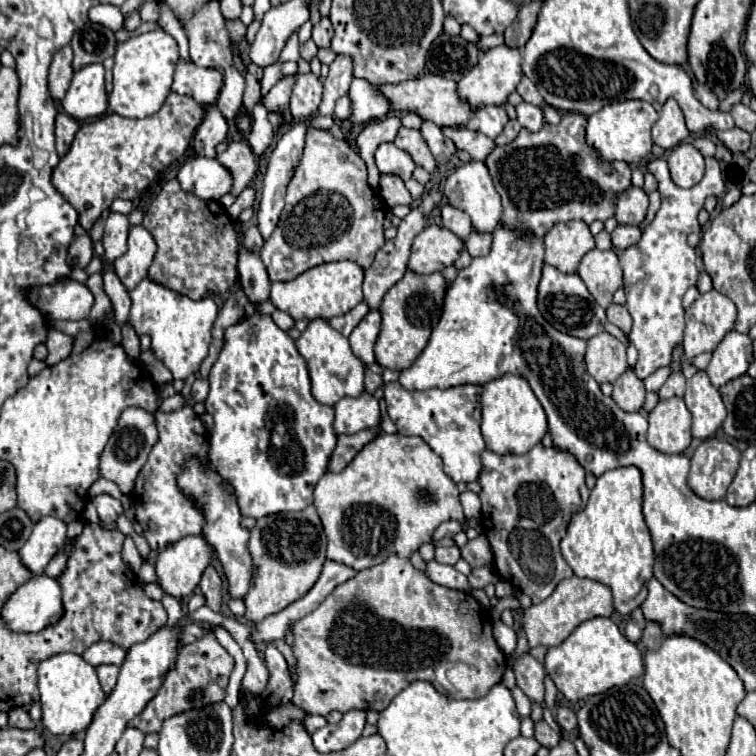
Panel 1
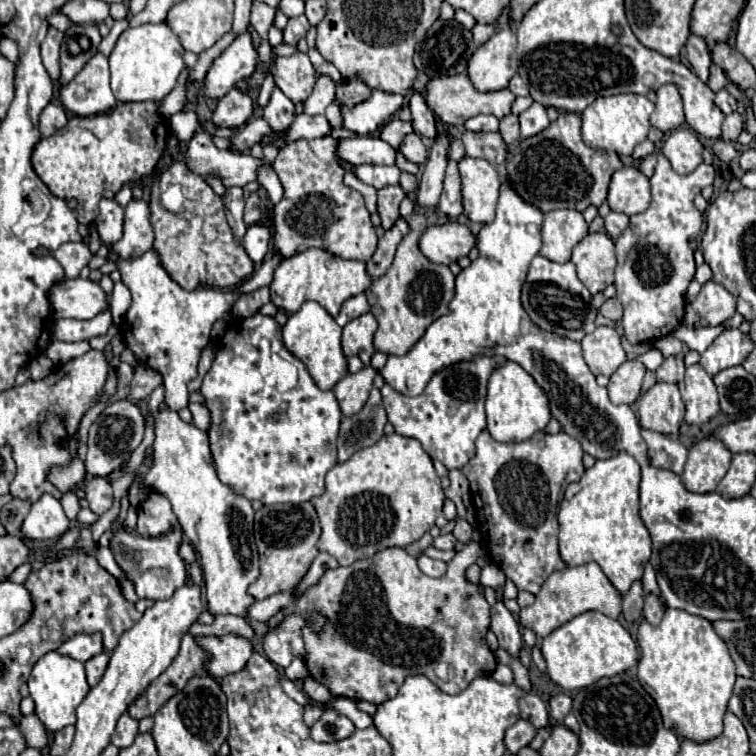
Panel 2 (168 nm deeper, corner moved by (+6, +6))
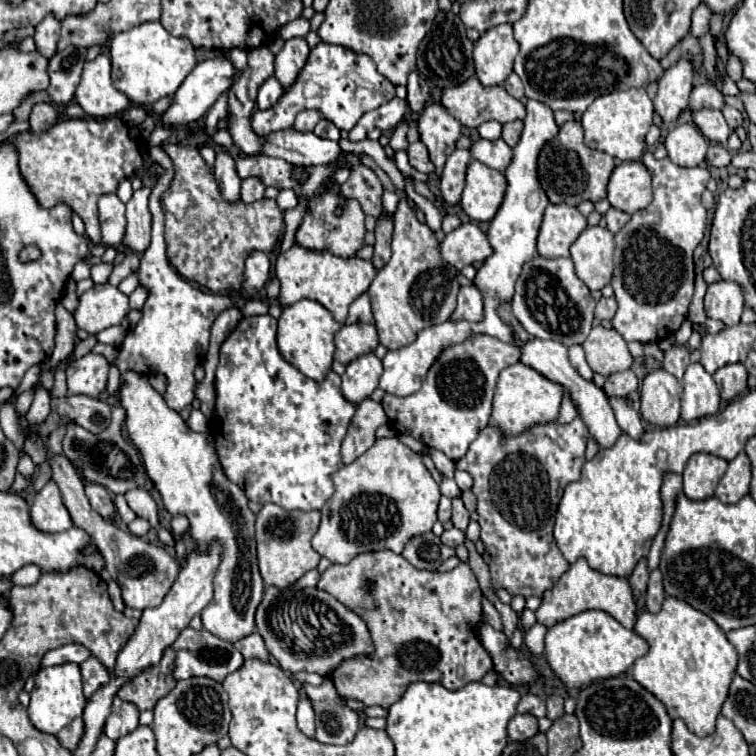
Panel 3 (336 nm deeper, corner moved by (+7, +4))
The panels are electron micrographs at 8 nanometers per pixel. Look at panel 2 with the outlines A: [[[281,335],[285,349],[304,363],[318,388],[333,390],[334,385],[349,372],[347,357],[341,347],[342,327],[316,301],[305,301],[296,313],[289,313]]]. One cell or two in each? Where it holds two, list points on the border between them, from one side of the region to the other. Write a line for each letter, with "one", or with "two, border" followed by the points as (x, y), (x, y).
A: one

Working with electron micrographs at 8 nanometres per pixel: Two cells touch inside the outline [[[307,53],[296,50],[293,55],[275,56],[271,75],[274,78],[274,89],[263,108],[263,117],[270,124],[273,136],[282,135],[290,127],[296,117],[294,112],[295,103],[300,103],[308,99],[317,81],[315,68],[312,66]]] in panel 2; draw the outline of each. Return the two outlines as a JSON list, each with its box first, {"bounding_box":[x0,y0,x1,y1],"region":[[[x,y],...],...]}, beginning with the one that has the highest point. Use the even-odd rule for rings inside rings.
[{"bounding_box":[271,50,317,103],"region":[[[296,50],[293,55],[275,56],[271,75],[275,86],[292,100],[300,103],[308,99],[317,81],[315,68],[307,53]]]},{"bounding_box":[263,86,296,136],"region":[[[274,86],[270,99],[263,108],[263,117],[270,124],[273,136],[282,135],[290,127],[296,117],[294,105],[279,87]]]}]

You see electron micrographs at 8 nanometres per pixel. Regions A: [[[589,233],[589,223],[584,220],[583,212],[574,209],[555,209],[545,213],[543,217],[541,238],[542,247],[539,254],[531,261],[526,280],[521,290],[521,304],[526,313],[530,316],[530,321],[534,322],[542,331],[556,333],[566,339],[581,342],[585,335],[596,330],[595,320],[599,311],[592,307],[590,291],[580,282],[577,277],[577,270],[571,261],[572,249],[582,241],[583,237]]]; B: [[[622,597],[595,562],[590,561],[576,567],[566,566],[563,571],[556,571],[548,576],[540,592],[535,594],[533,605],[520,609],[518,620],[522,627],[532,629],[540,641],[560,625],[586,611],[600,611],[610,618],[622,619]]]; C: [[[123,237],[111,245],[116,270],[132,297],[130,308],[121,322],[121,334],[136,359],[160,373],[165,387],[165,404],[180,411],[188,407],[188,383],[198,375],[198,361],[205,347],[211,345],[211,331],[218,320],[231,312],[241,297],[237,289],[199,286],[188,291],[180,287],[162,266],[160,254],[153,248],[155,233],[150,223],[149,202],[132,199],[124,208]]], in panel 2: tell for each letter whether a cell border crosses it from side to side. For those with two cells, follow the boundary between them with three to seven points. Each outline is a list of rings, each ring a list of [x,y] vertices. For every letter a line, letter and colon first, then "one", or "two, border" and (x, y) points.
A: two, border (539, 254), (556, 262), (570, 261)
B: one
C: two, border (153, 248), (149, 248), (138, 256), (116, 258)

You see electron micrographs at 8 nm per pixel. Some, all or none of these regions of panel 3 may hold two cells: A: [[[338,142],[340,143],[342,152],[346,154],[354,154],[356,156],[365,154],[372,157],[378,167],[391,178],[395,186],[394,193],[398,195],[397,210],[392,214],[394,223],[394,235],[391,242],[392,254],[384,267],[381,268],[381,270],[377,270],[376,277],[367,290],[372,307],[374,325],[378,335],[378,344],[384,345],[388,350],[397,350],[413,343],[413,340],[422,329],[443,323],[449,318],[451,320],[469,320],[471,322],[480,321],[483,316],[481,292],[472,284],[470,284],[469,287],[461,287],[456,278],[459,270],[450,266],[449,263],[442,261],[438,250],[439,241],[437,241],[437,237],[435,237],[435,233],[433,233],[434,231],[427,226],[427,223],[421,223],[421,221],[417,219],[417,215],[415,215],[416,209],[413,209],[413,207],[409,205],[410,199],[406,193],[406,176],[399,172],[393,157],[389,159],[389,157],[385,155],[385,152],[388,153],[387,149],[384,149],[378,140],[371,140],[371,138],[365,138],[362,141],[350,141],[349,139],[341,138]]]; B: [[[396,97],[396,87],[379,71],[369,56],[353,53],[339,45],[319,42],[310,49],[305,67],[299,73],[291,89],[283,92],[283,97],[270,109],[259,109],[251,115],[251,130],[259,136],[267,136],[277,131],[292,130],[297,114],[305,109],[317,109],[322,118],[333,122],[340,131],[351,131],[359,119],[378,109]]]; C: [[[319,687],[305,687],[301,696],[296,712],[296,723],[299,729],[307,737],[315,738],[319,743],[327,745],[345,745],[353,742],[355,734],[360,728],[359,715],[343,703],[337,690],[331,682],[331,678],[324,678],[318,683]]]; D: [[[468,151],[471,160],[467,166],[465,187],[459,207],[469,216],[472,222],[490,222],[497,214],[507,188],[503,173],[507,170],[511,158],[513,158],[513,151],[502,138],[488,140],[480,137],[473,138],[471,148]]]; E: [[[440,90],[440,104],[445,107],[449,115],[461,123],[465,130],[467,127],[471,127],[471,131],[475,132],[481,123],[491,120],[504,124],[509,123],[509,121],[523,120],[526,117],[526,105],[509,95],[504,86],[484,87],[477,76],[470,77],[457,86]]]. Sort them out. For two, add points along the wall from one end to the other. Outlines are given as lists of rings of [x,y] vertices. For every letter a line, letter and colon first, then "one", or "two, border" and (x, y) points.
A: two, border (460, 286), (456, 296), (456, 307), (452, 311), (450, 318)
B: one
C: two, border (307, 695), (314, 708), (314, 737)
D: two, border (471, 160), (476, 159), (502, 173)
E: one

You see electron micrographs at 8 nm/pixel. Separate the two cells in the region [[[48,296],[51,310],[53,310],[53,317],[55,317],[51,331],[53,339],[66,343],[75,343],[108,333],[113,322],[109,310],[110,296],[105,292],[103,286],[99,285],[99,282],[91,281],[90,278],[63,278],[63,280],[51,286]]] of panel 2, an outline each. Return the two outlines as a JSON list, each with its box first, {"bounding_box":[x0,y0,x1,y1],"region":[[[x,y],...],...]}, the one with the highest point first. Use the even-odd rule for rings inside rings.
[{"bounding_box":[48,278,110,320],"region":[[[63,278],[51,286],[48,296],[55,320],[90,320],[109,310],[110,296],[99,282],[90,278]]]},{"bounding_box":[51,310,112,343],"region":[[[110,310],[99,313],[97,317],[90,320],[61,318],[55,320],[51,333],[53,339],[66,343],[75,343],[89,340],[91,337],[106,335],[112,322]]]}]

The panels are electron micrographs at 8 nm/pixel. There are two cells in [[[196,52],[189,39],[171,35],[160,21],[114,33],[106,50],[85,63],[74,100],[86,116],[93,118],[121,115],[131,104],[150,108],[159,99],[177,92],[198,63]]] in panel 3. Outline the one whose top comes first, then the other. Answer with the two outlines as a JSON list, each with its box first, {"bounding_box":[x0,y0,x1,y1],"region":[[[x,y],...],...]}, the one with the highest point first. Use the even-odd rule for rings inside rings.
[{"bounding_box":[107,21,197,107],"region":[[[160,21],[143,23],[130,31],[114,33],[107,42],[113,86],[132,104],[152,107],[159,99],[173,96],[197,65],[196,52],[189,39],[171,35]]]},{"bounding_box":[74,50,132,118],"region":[[[106,50],[85,63],[74,100],[86,116],[93,118],[121,115],[132,104],[124,93],[113,86],[111,60]]]}]

